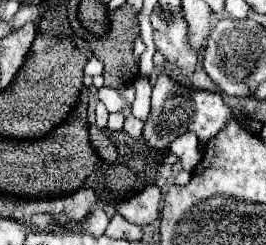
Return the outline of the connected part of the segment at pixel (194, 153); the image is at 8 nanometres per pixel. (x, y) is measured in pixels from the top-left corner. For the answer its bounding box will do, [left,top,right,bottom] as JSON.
[170,132,202,172]

